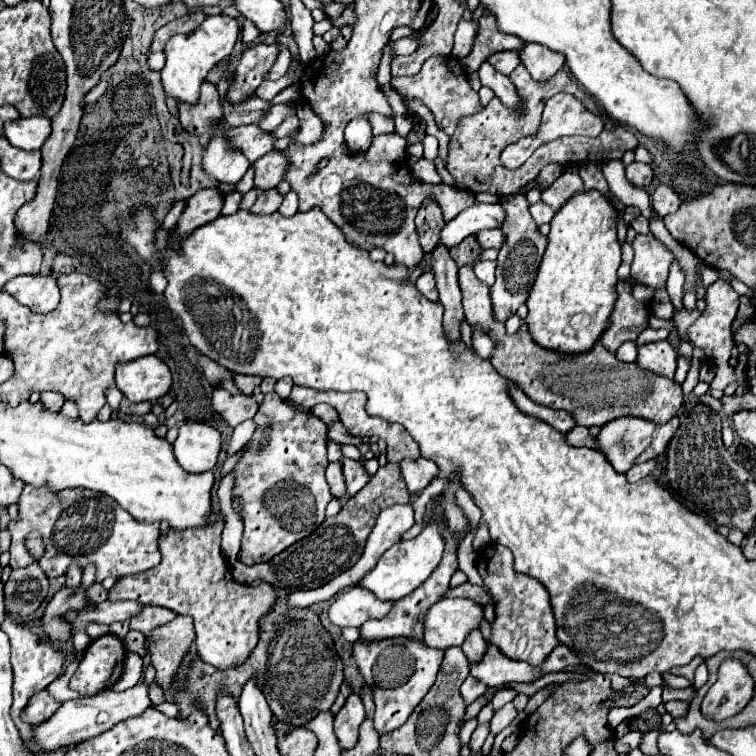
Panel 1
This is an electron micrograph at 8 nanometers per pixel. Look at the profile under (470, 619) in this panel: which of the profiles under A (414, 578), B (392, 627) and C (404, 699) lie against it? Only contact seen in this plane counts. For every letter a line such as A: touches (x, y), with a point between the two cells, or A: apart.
A: apart
B: touches (424, 615)
C: touches (431, 646)

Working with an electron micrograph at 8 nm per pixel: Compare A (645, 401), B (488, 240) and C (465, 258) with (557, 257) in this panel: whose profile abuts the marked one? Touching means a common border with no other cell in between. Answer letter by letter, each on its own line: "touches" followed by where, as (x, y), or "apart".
A: touches (559, 352)
B: apart
C: apart

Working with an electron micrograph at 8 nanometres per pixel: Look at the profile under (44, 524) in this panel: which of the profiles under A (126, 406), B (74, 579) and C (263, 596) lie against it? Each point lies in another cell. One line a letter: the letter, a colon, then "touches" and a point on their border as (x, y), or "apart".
A: apart
B: touches (73, 563)
C: touches (152, 567)

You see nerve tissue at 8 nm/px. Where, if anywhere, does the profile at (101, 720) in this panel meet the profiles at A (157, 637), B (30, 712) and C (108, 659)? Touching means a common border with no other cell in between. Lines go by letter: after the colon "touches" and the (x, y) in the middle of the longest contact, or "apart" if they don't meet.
A: touches (155, 670)
B: touches (50, 717)
C: touches (98, 692)

